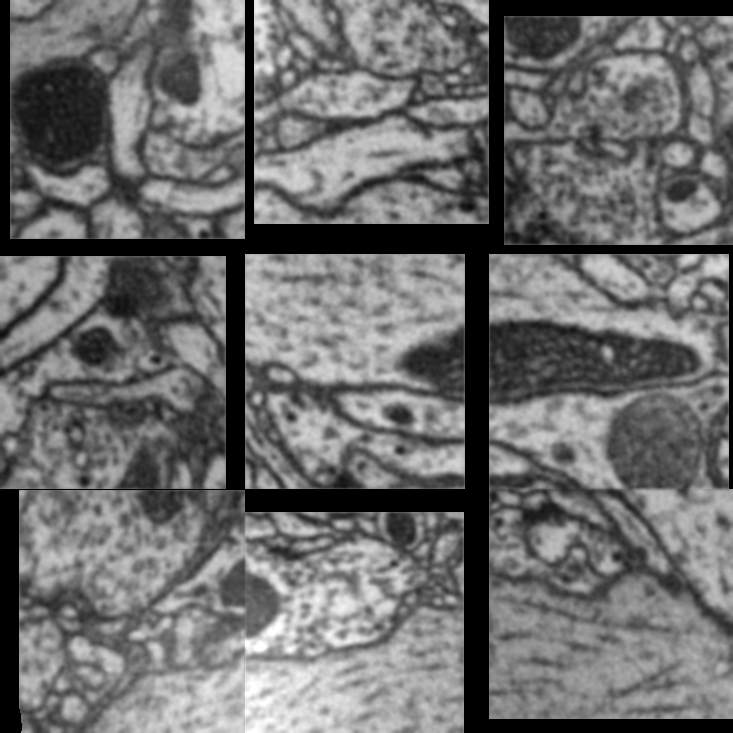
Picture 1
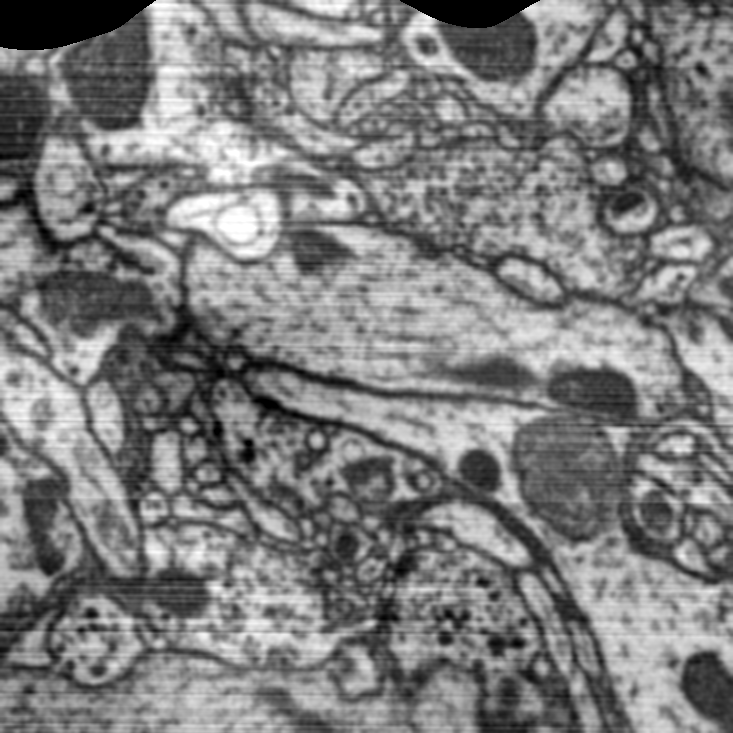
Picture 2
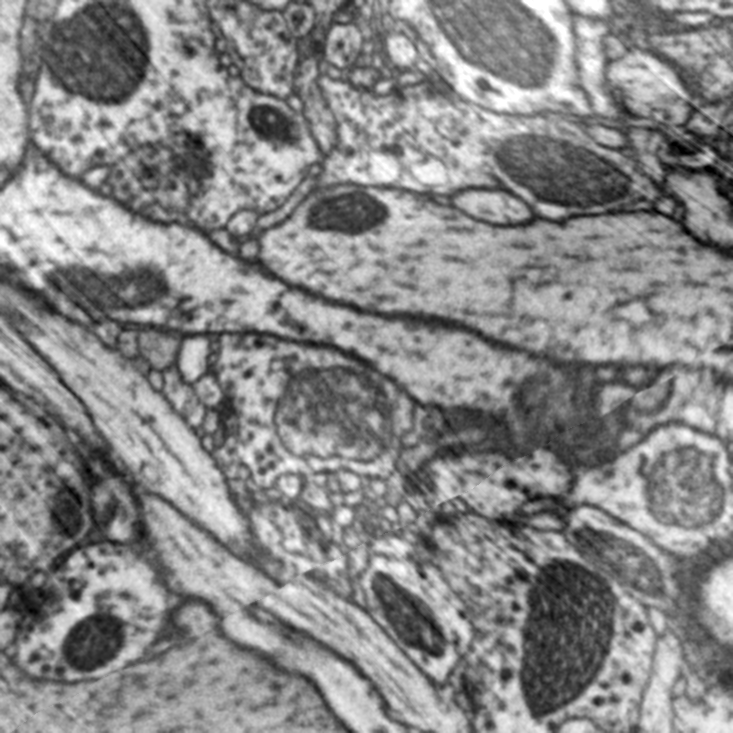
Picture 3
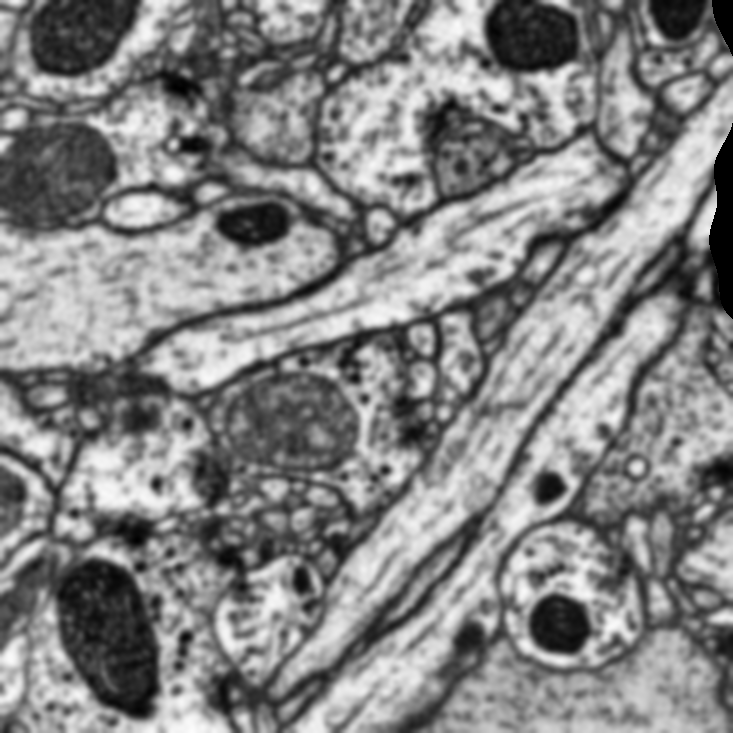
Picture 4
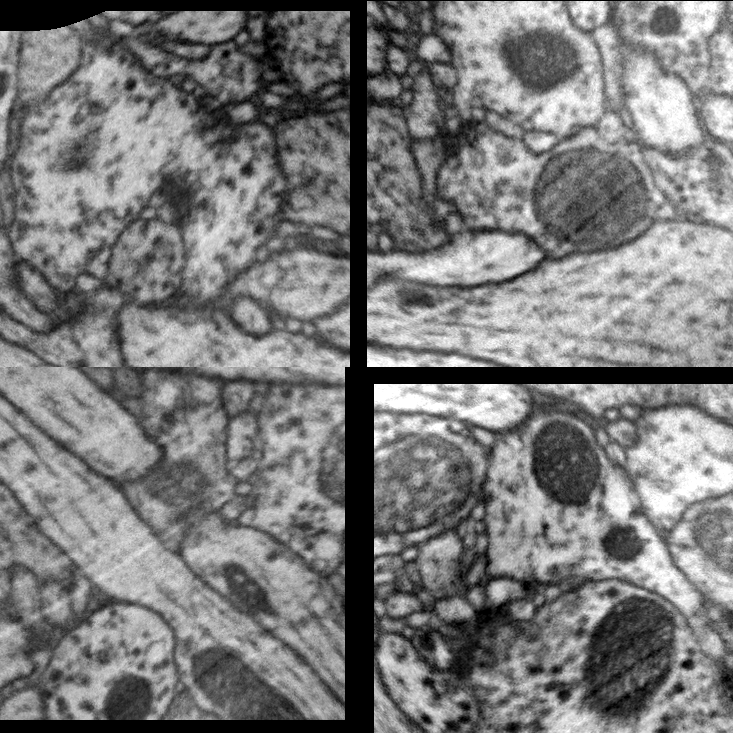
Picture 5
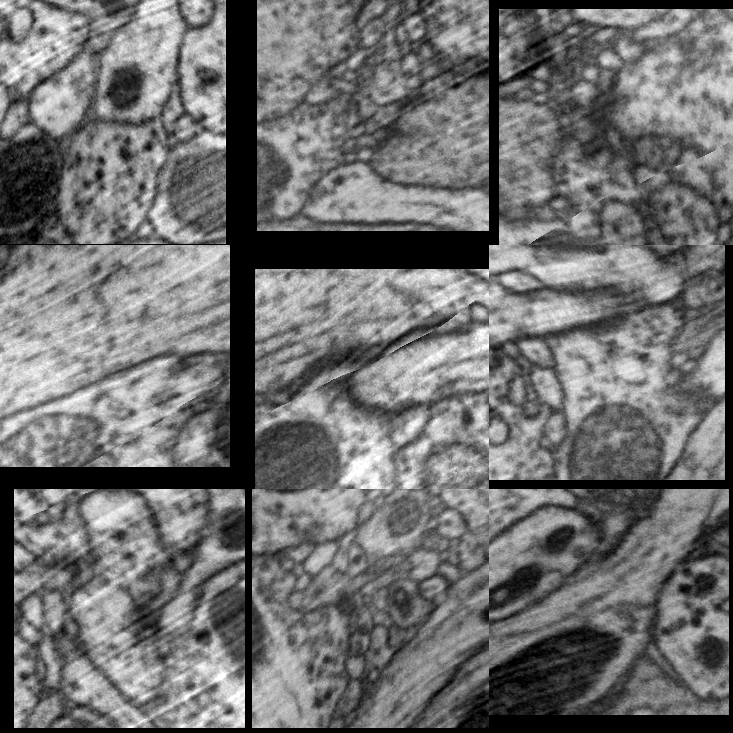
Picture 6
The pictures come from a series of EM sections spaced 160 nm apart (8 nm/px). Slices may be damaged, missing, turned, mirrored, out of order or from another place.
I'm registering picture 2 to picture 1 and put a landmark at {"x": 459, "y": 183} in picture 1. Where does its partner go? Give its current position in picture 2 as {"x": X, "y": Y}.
{"x": 385, "y": 216}

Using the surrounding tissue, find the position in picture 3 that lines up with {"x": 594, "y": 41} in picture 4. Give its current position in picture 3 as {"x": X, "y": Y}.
{"x": 32, "y": 71}

